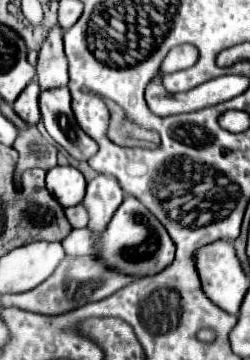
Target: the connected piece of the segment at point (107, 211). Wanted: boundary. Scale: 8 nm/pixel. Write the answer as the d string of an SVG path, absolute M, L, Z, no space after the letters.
M97 175L93 181L87 183L87 195L83 199L85 209L89 211L89 229L97 235L105 229L113 213L123 201L123 189L119 187L117 179L109 175Z

